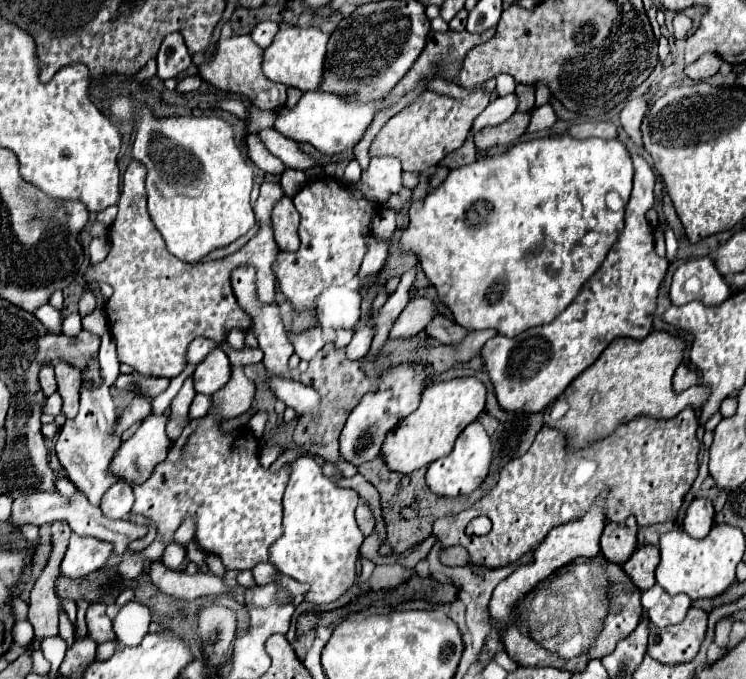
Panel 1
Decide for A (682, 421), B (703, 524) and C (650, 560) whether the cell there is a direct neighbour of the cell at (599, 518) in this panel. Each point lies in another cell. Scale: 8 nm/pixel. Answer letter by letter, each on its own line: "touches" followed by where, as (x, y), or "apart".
A: touches (581, 516)
B: apart
C: apart

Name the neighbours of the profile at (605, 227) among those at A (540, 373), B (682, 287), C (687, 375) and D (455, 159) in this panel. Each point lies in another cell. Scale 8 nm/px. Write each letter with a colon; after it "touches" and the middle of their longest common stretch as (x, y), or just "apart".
A: touches (597, 268)
B: apart
C: apart
D: touches (464, 164)

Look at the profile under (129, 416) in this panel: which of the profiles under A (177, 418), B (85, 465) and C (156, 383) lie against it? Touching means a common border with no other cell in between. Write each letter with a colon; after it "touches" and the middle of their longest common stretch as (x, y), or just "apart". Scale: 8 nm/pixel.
A: apart
B: touches (116, 427)
C: touches (145, 395)

